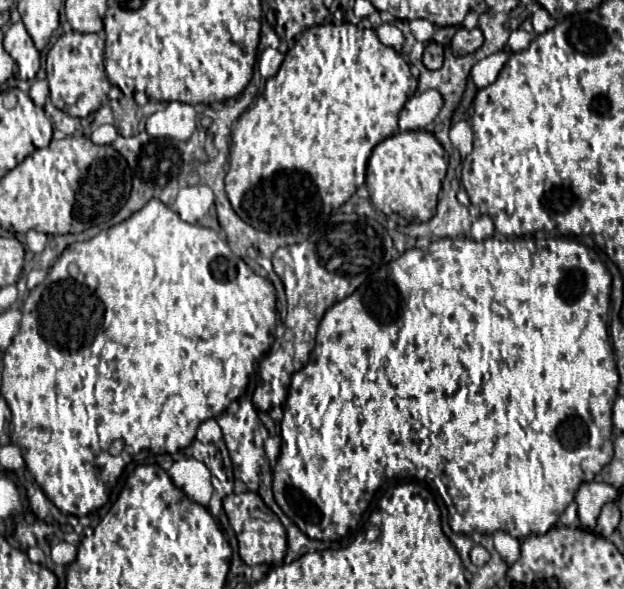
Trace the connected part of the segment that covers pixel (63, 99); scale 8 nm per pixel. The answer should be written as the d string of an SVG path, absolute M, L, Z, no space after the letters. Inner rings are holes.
M64 33L48 51L46 73L52 105L72 117L88 117L108 103L112 85L104 71L104 39L98 33Z

